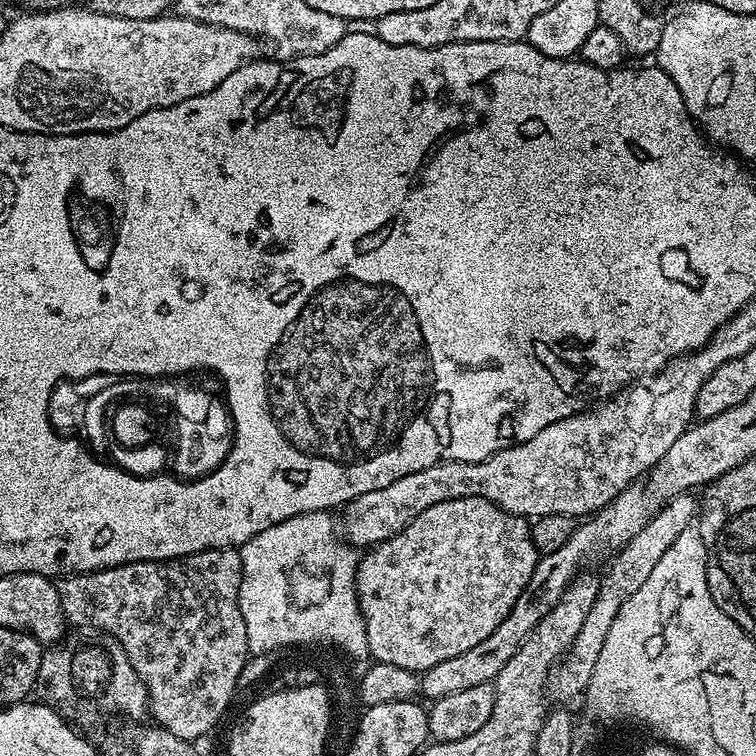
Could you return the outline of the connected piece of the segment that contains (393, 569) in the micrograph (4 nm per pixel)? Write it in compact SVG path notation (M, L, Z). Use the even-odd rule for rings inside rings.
M477 496L454 498L450 502L438 502L430 506L430 510L422 510L422 514L418 514L418 518L414 518L414 522L406 525L401 532L394 534L389 540L383 540L381 544L369 547L359 557L356 566L356 597L360 603L360 613L366 622L366 638L371 659L390 662L390 666L402 666L419 674L430 670L430 666L438 666L438 662L446 662L446 658L455 658L458 654L466 654L466 650L474 650L478 642L486 642L486 638L490 638L490 634L494 634L494 630L502 626L514 602L518 602L522 590L526 590L540 557L541 553L537 552L532 541L531 523L523 516L515 516L502 510L486 498Z

